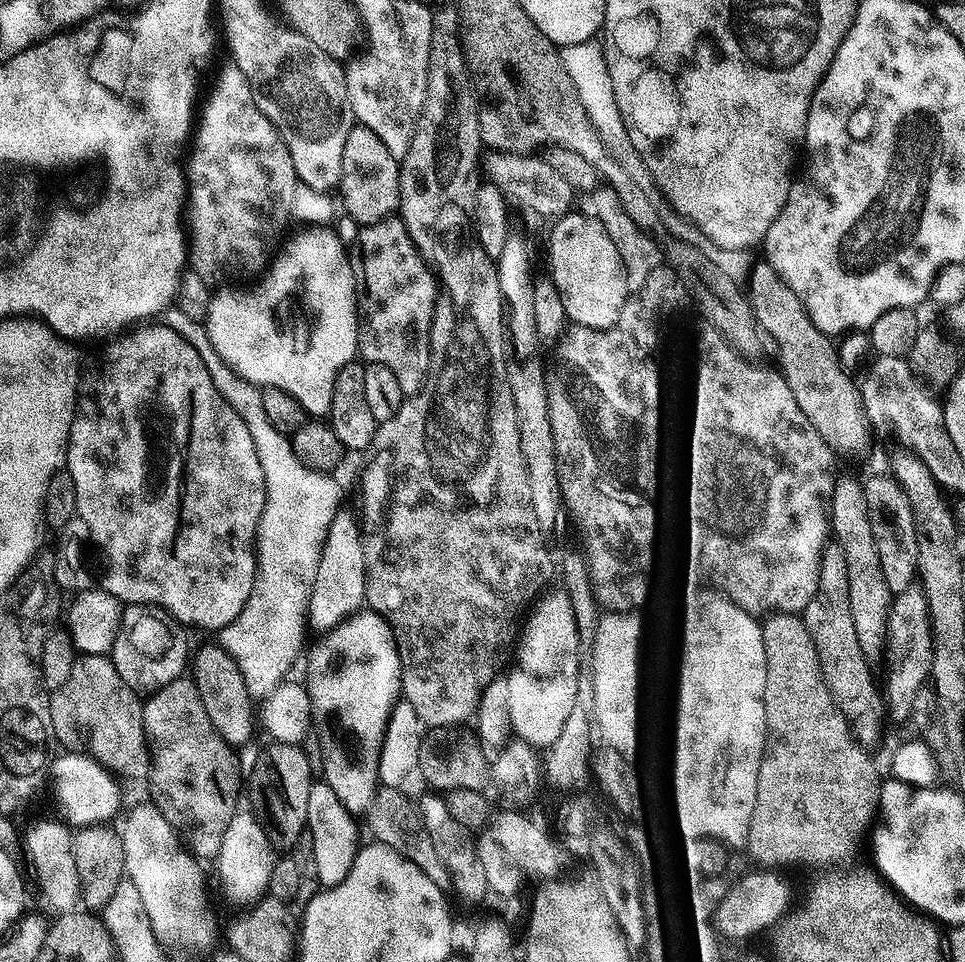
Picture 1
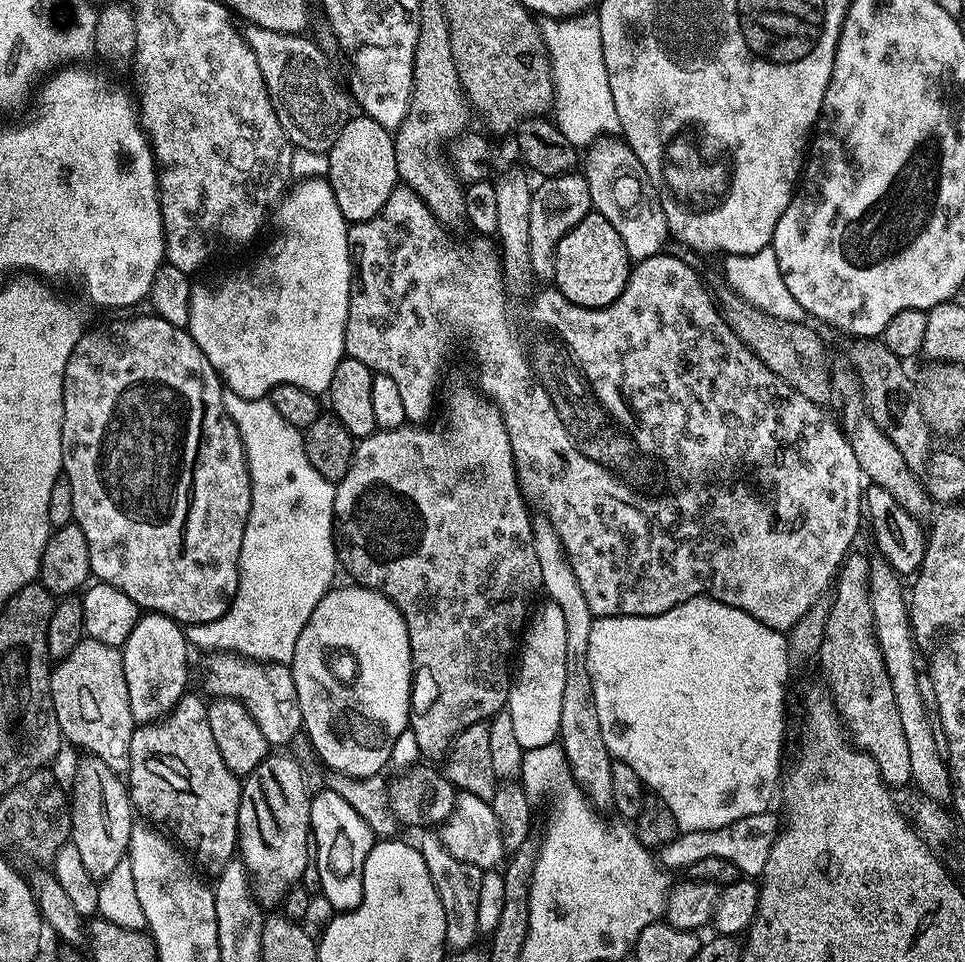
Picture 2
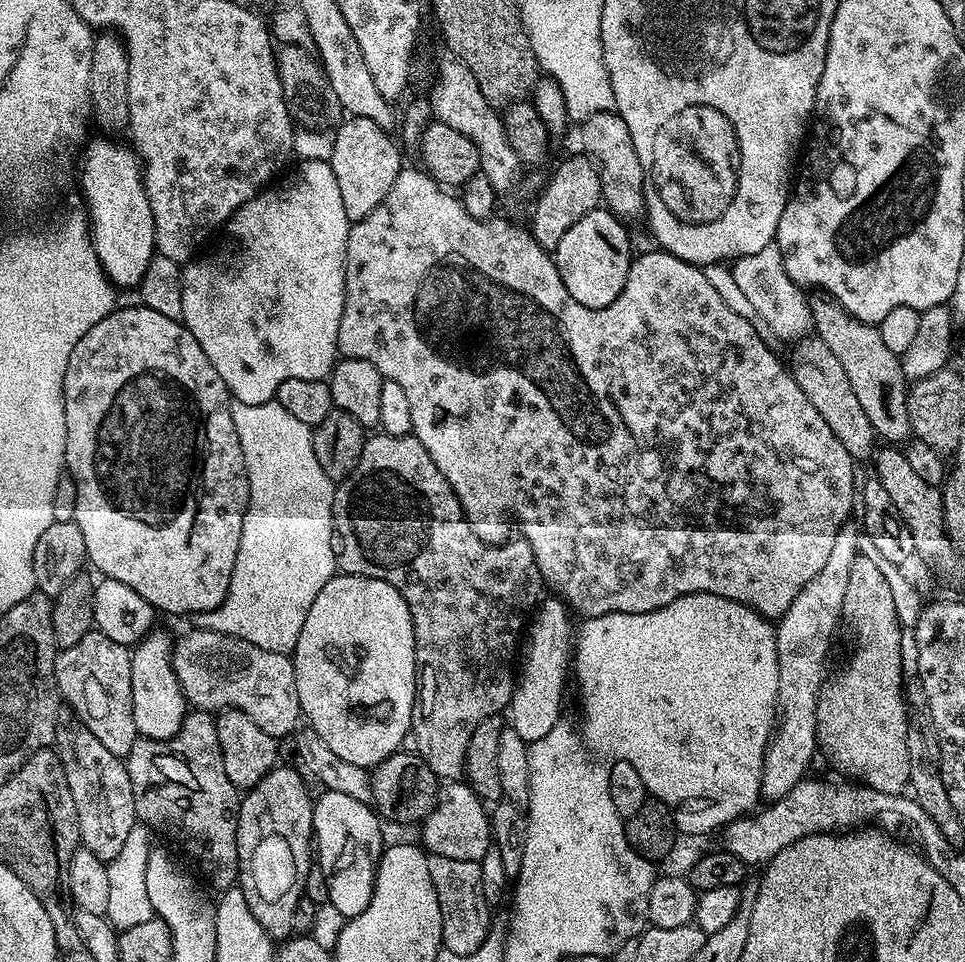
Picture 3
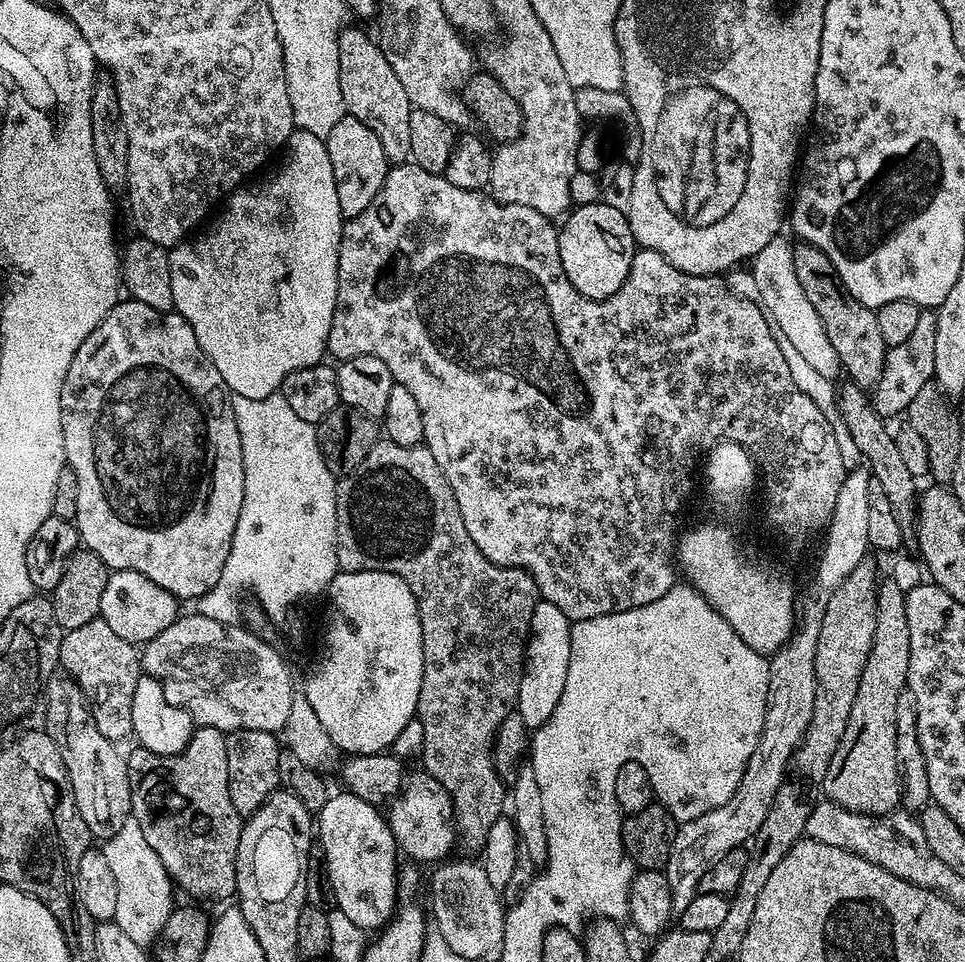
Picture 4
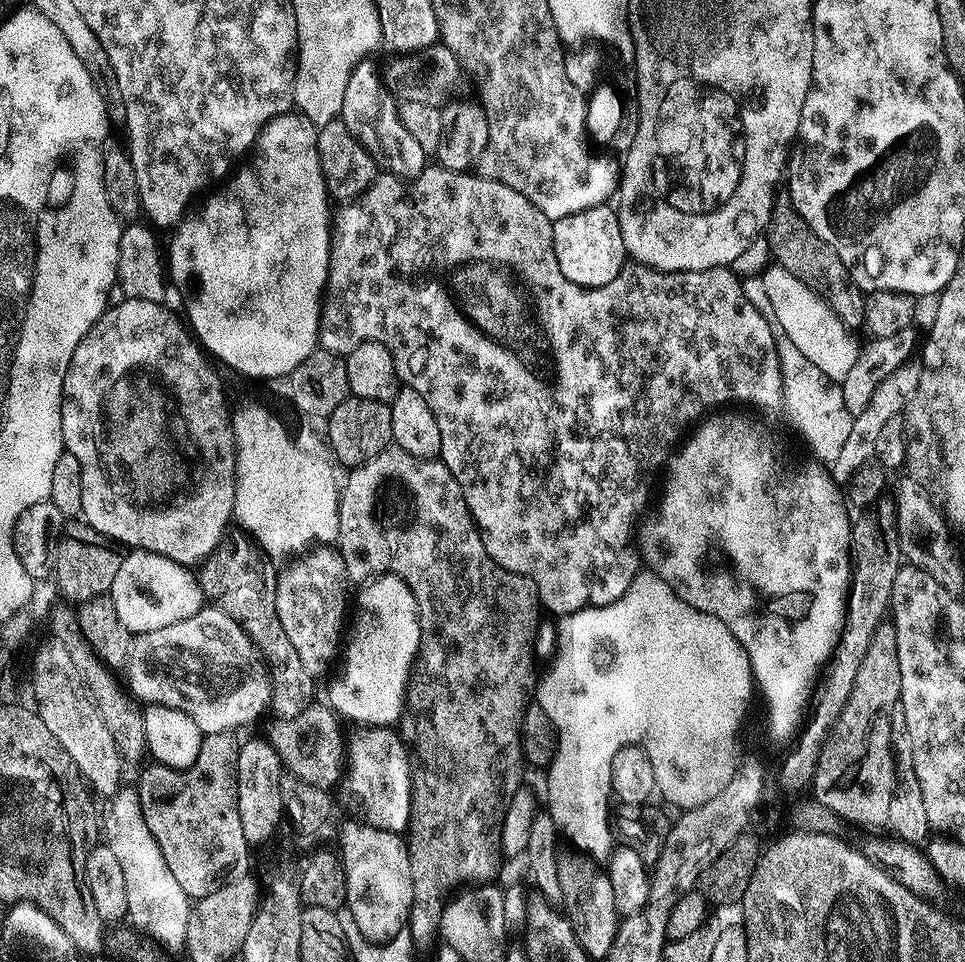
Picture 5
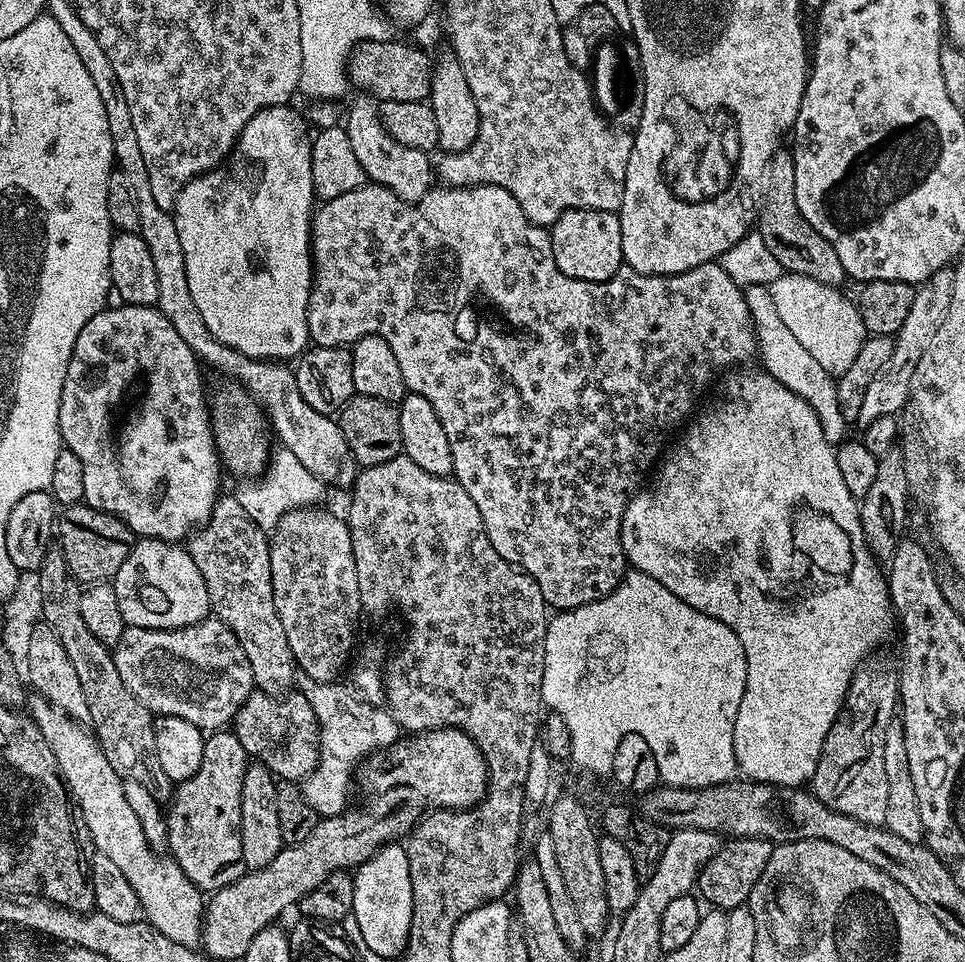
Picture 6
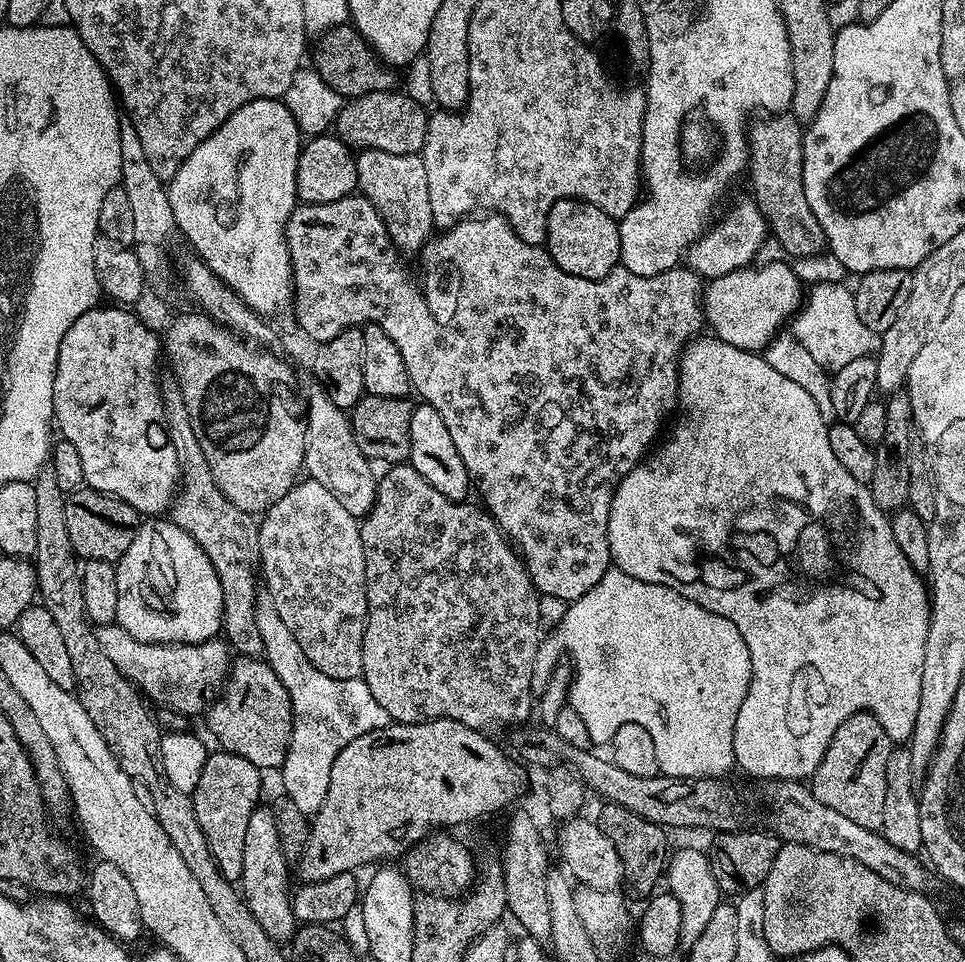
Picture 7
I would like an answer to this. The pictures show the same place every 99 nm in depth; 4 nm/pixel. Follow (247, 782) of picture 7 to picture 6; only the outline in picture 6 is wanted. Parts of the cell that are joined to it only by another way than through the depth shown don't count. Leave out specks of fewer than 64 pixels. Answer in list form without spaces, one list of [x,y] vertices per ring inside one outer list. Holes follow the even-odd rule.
[[[216,730],[211,733],[204,741],[204,749],[202,750],[202,766],[198,766],[196,773],[190,778],[179,781],[175,785],[170,803],[166,808],[166,816],[168,812],[168,848],[173,860],[178,862],[178,866],[182,866],[182,870],[186,874],[186,878],[190,878],[190,882],[194,882],[194,886],[205,894],[211,894],[222,890],[226,886],[230,886],[230,882],[234,882],[238,878],[242,878],[246,871],[244,859],[242,858],[242,838],[240,837],[240,815],[242,814],[242,778],[246,774],[250,757],[248,751],[242,746],[242,742],[238,742],[235,731],[232,730]]]

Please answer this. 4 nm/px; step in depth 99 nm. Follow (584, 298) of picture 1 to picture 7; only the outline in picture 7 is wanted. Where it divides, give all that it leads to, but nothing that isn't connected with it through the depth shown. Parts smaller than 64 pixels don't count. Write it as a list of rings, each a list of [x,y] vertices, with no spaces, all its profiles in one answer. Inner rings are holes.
[[[559,200],[554,202],[548,215],[546,247],[552,261],[566,274],[587,280],[602,280],[620,264],[620,226],[613,217],[590,202]]]

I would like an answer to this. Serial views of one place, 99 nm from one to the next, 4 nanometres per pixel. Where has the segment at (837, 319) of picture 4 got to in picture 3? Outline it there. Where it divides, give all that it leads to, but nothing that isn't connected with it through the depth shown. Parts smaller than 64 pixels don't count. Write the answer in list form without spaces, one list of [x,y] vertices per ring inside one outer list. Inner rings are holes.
[[[827,294],[816,295],[808,301],[809,310],[812,311],[811,327],[819,340],[830,346],[834,358],[842,362],[842,370],[846,370],[846,378],[850,378],[850,386],[854,389],[862,410],[866,410],[866,418],[870,418],[872,429],[881,441],[907,441],[913,435],[908,413],[910,384],[904,379],[900,357],[886,347],[886,342],[882,342],[882,334],[877,325],[854,318]]]

